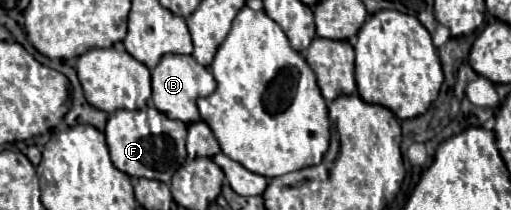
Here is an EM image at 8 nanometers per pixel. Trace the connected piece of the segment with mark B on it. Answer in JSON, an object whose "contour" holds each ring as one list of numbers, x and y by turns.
{"contour":[[164,55,156,69,150,71,150,98,154,107,168,119,178,119,186,125,200,121,200,111,196,101,200,97,212,95,216,89,216,79,210,69,202,67,192,55]]}

